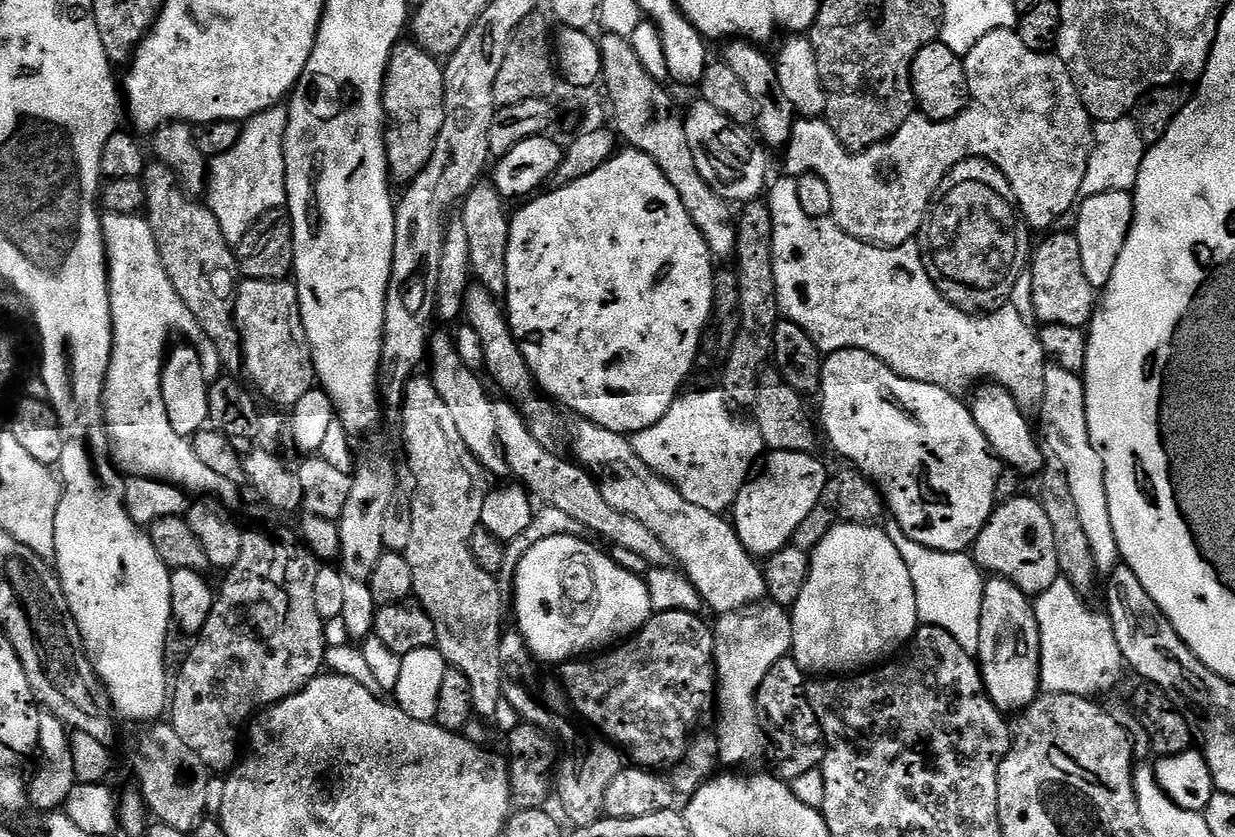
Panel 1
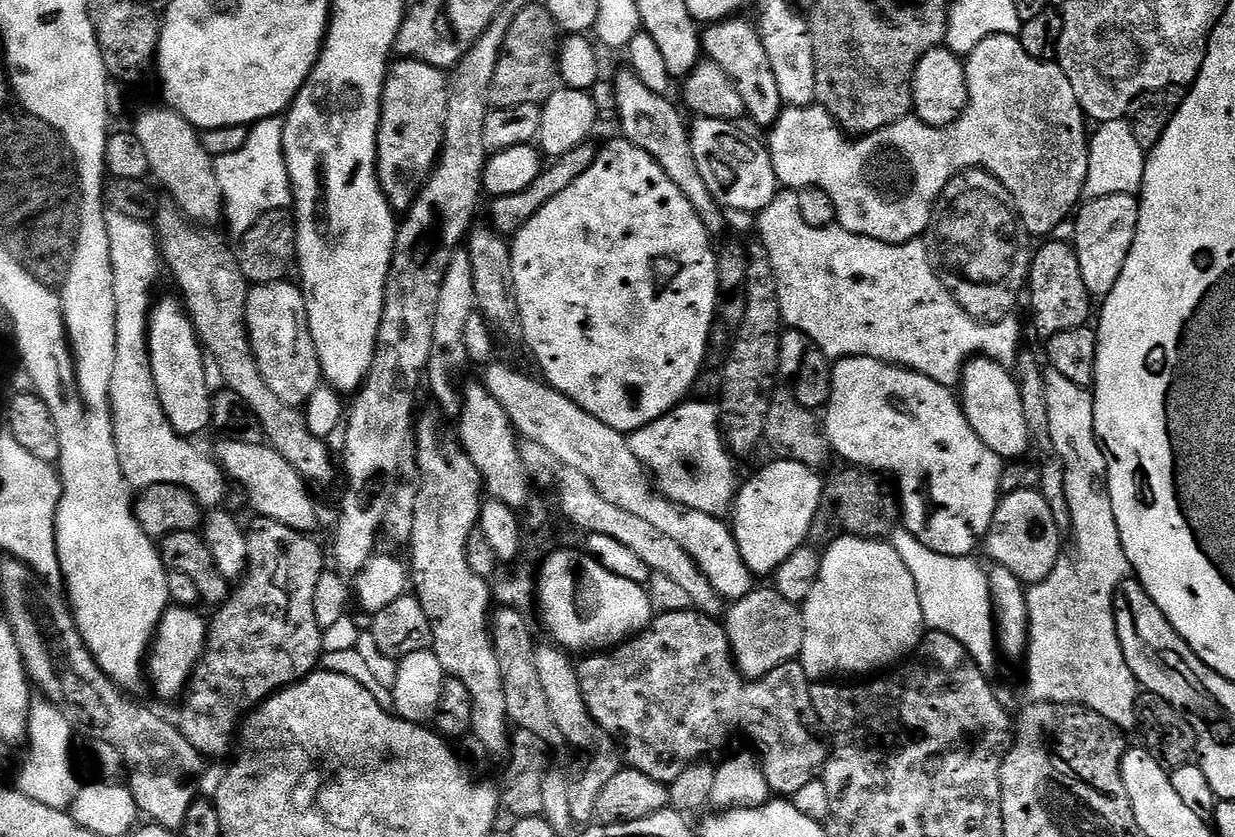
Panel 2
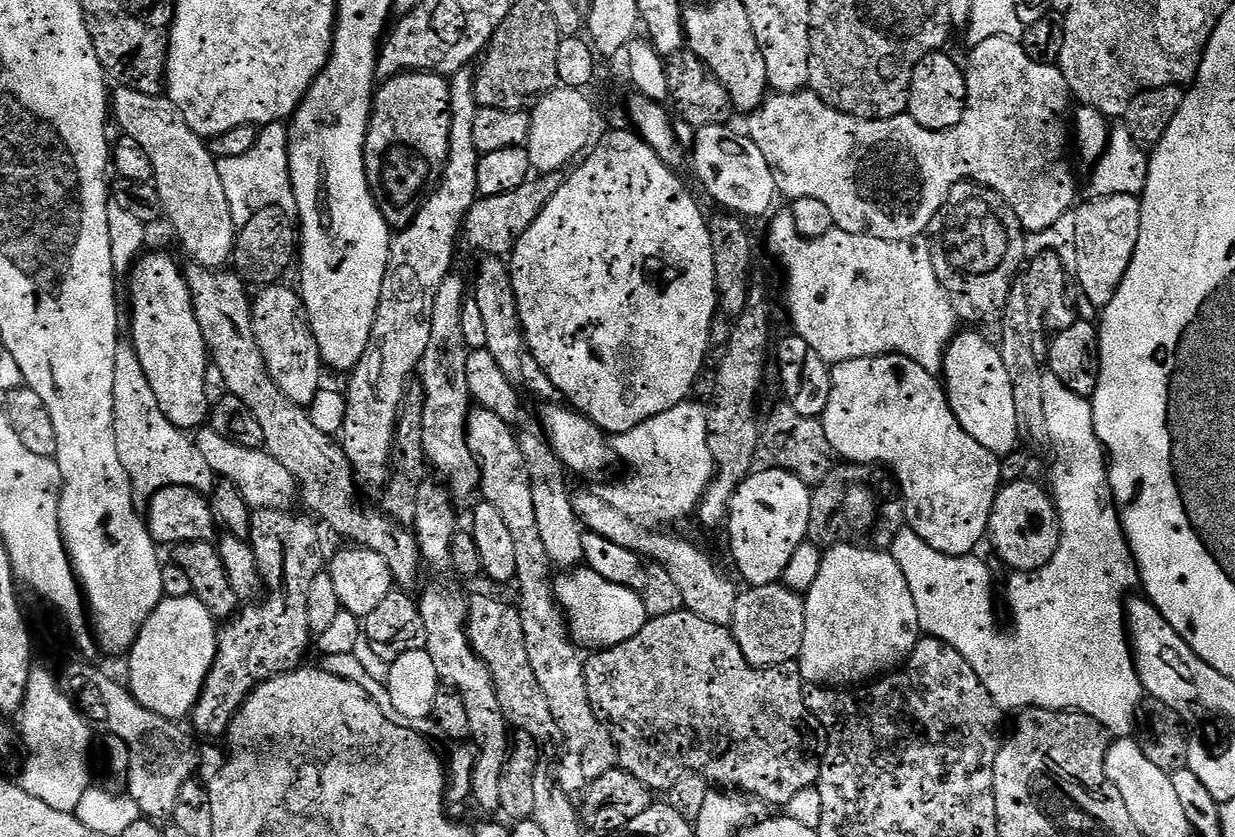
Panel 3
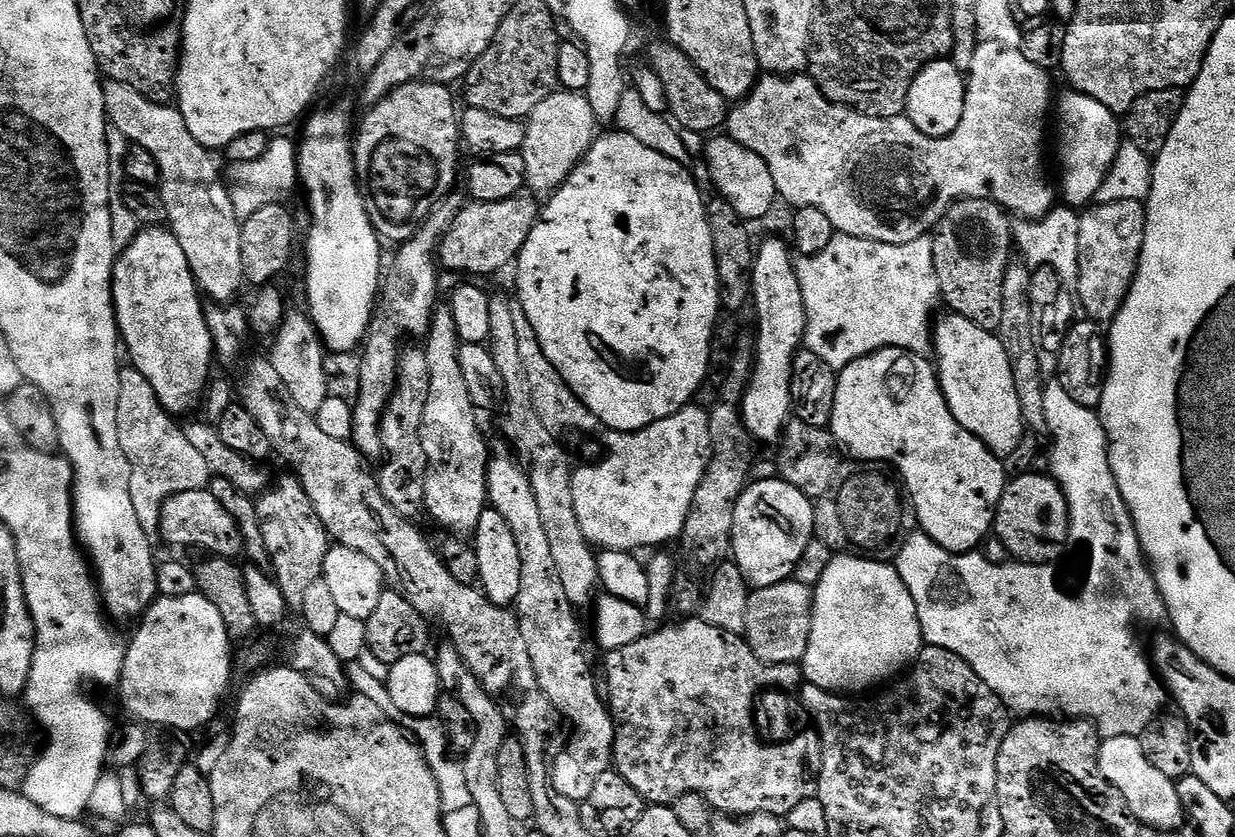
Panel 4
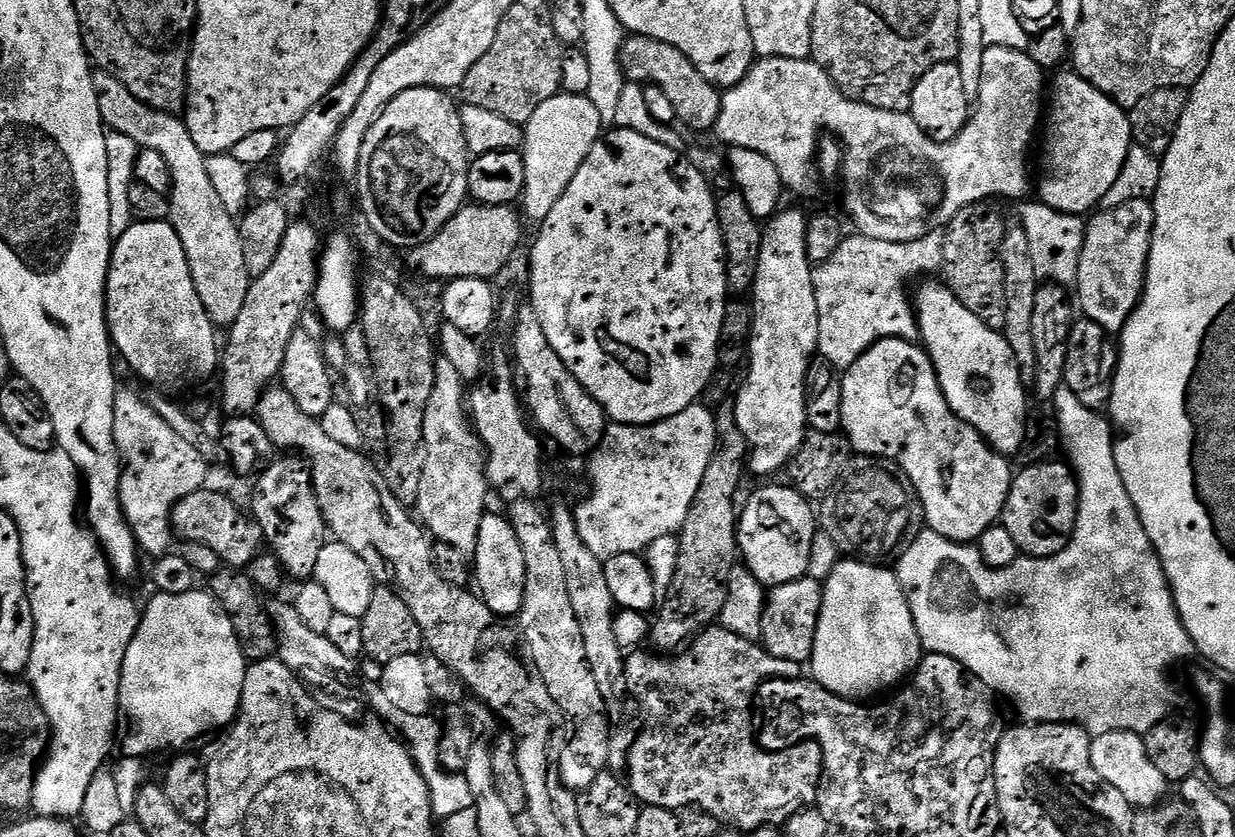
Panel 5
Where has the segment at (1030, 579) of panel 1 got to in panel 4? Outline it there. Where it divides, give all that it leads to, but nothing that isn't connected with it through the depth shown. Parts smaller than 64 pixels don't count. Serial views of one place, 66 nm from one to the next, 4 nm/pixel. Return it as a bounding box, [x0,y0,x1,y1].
[994,472,1069,564]

